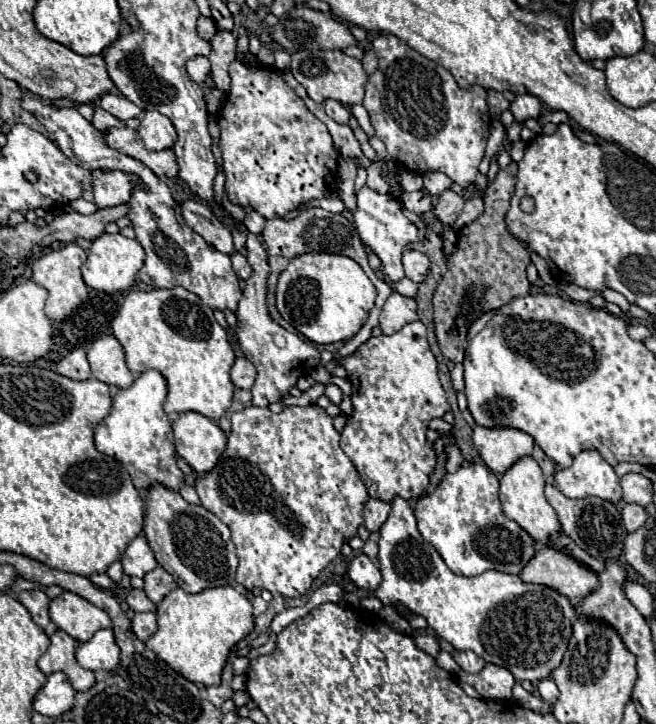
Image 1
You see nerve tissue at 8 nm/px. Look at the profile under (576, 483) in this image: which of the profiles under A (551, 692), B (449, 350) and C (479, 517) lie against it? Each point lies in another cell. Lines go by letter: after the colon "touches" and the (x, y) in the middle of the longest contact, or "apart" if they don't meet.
A: apart
B: apart
C: apart

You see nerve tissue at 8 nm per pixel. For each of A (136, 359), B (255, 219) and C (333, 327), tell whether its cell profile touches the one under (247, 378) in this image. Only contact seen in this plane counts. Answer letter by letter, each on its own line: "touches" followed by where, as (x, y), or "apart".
A: touches (229, 373)
B: apart
C: apart

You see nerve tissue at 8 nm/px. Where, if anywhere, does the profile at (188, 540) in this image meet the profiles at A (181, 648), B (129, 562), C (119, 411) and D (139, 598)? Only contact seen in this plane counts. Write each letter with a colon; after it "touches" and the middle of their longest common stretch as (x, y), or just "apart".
A: touches (203, 589)
B: touches (150, 547)
C: touches (164, 487)
D: apart

